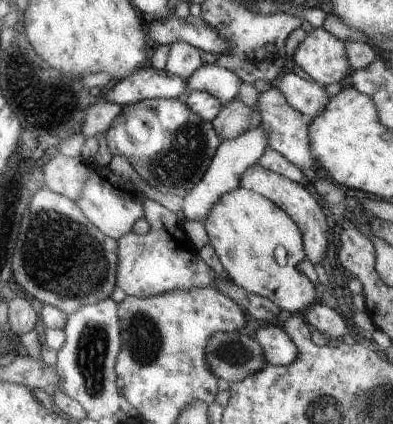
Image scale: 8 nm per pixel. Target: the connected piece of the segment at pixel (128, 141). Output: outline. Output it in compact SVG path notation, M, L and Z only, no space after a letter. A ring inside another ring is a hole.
M156 98L125 105L105 131L108 149L112 155L122 155L136 169L139 177L156 190L184 197L206 173L212 158L223 142L211 121L192 113L183 98Z

